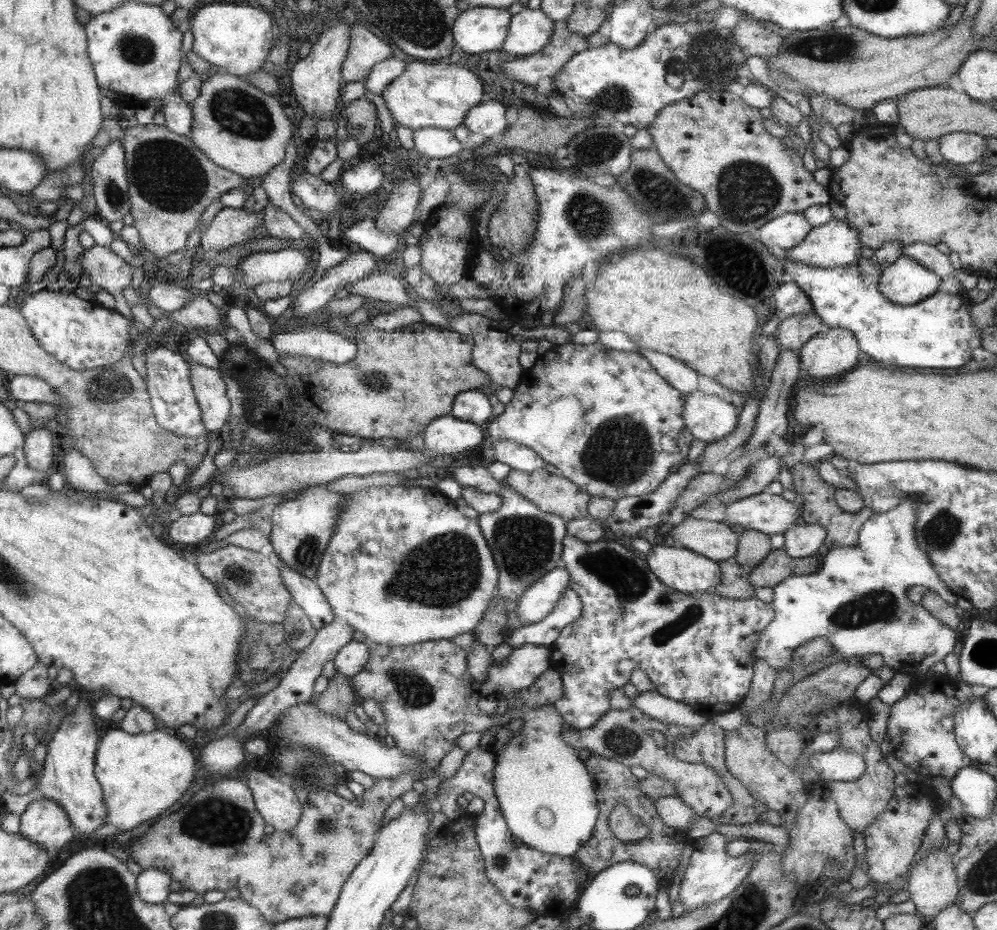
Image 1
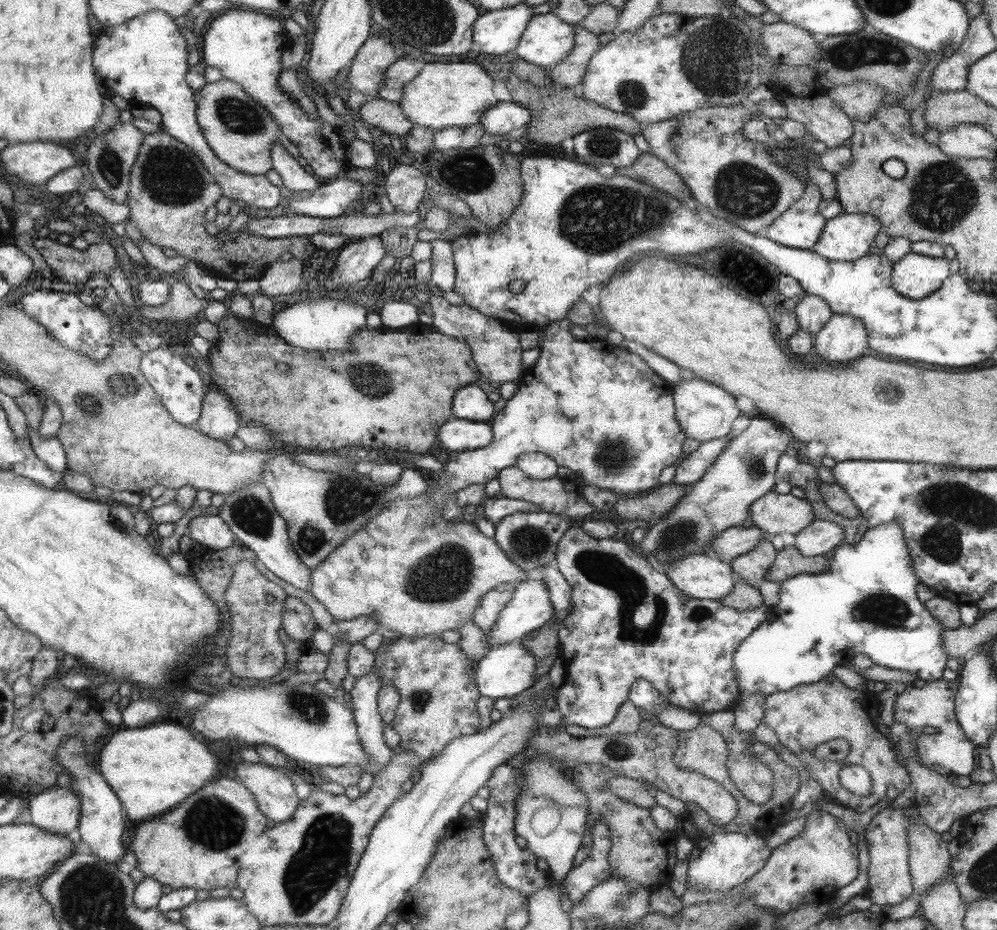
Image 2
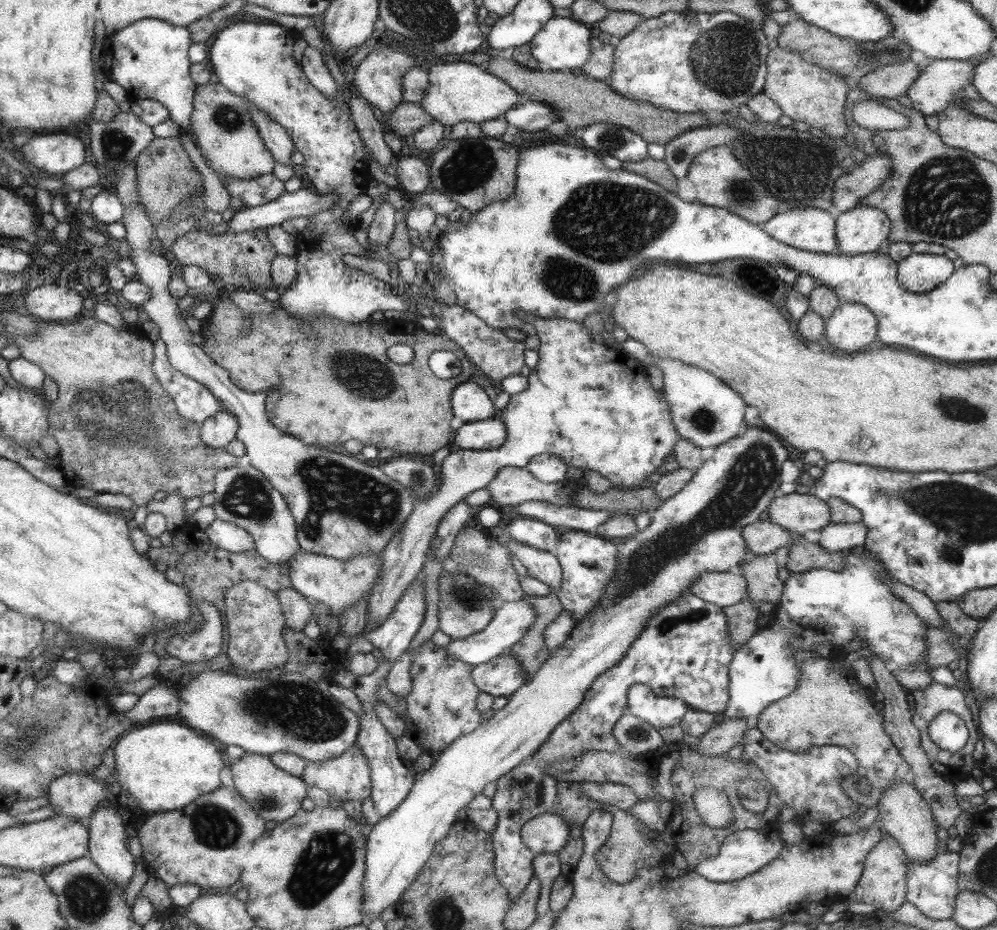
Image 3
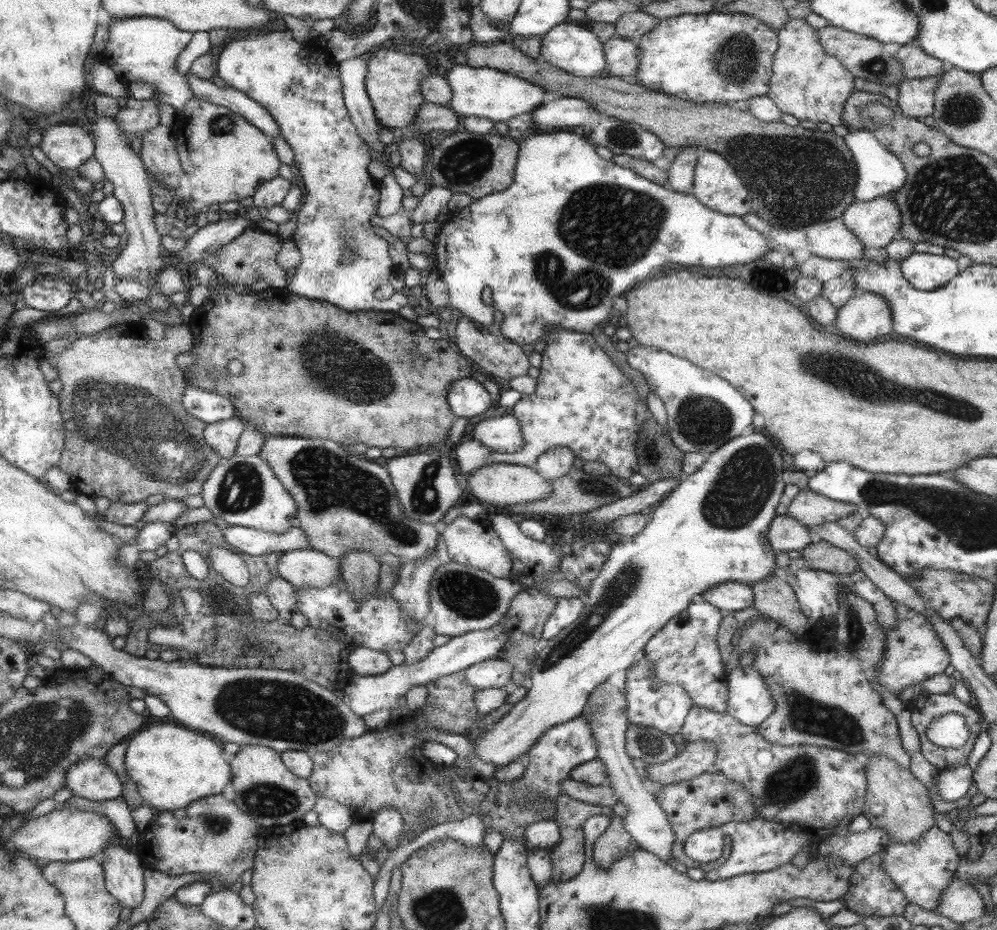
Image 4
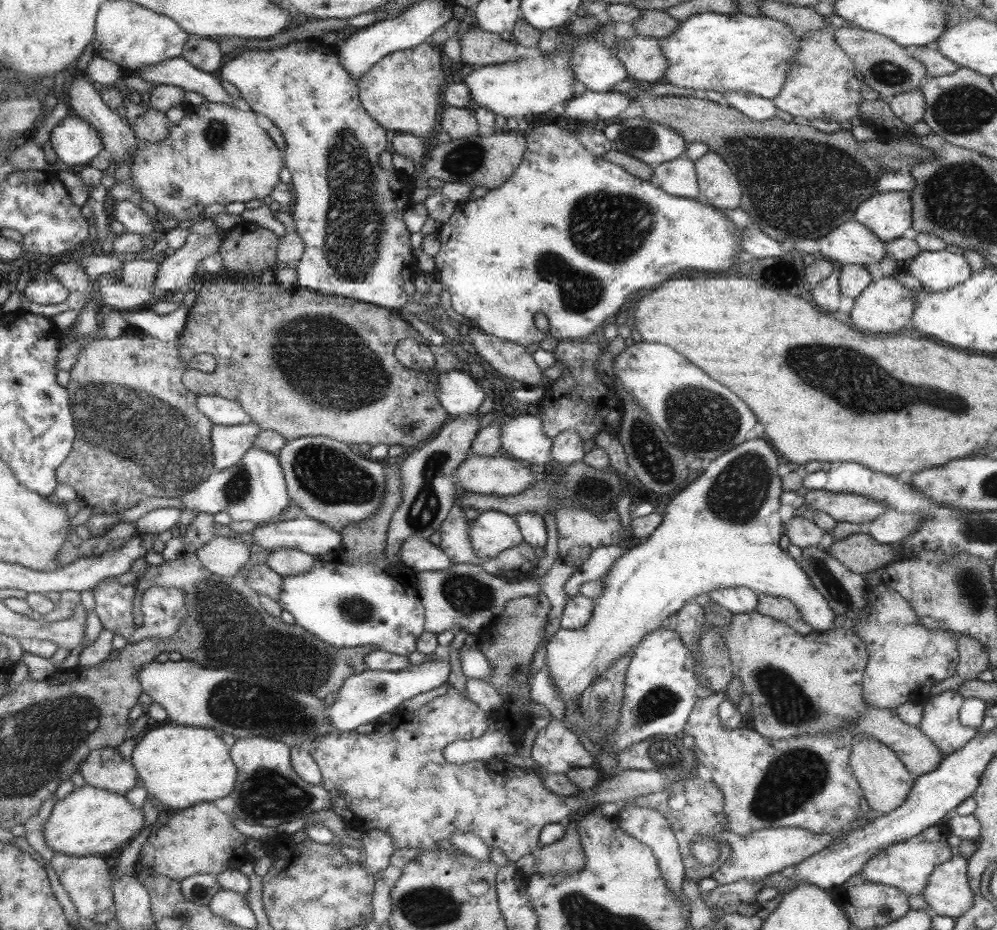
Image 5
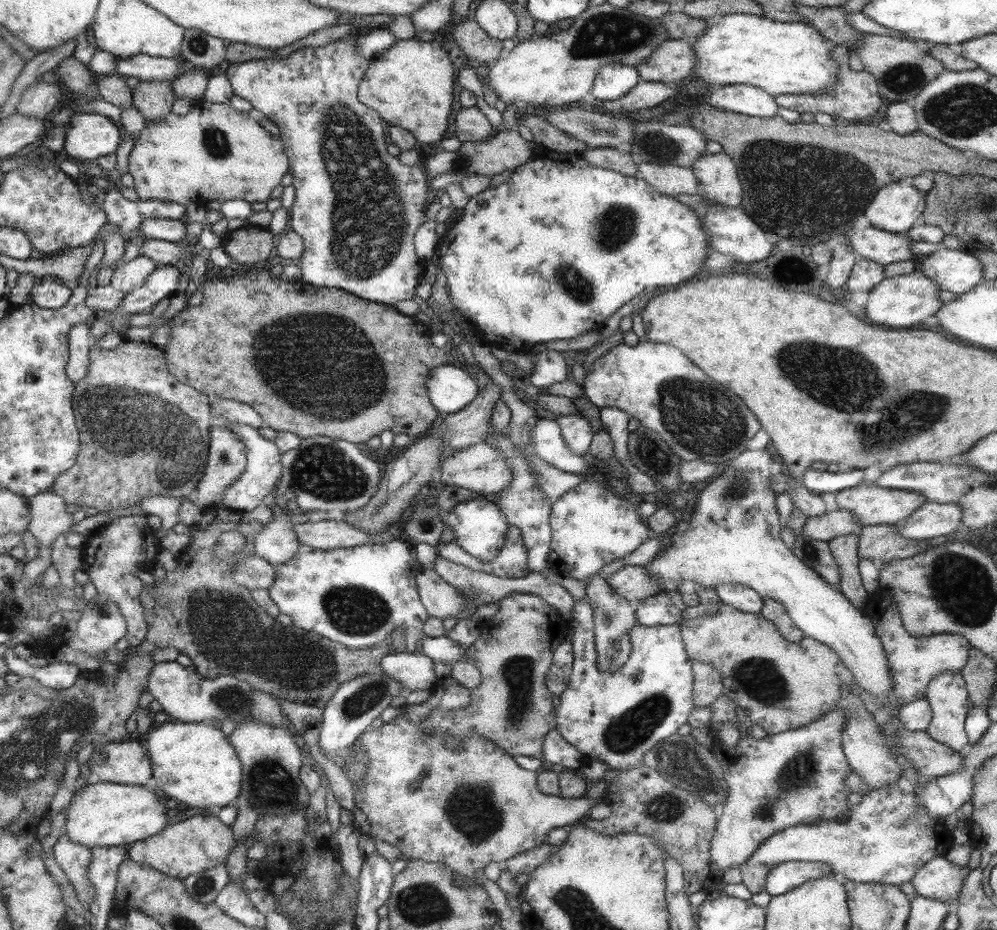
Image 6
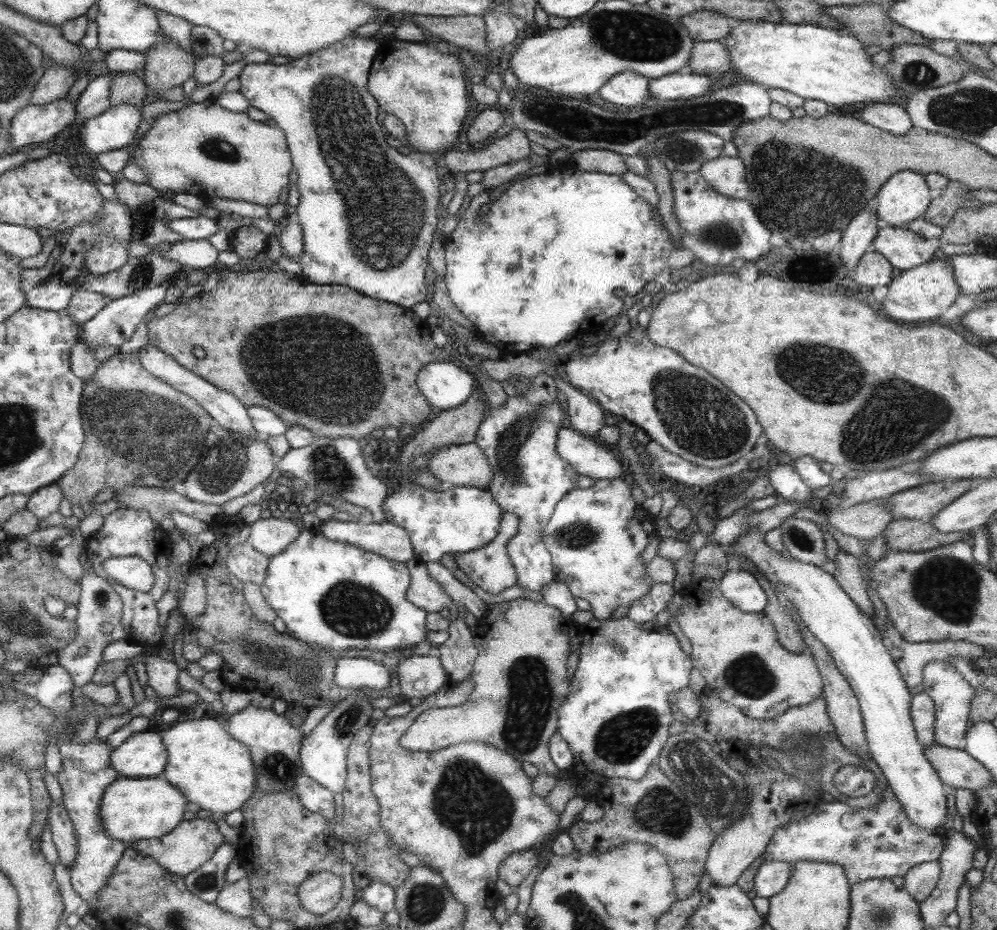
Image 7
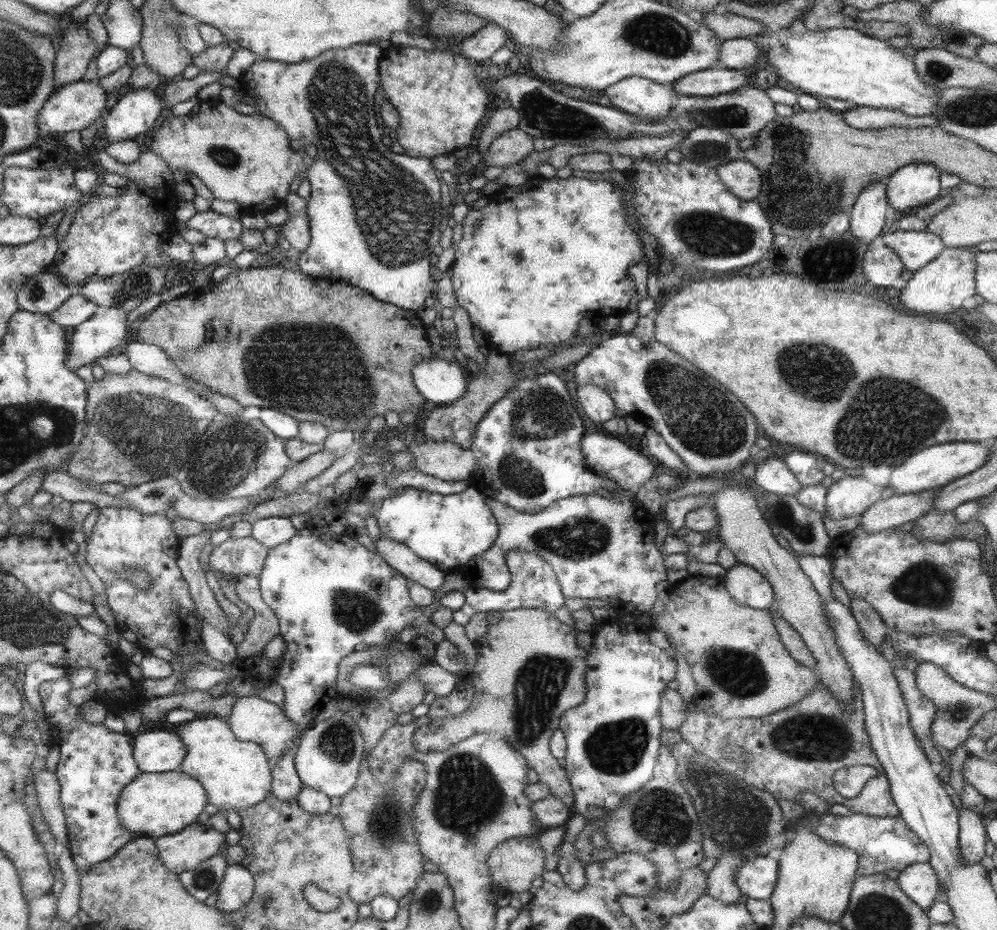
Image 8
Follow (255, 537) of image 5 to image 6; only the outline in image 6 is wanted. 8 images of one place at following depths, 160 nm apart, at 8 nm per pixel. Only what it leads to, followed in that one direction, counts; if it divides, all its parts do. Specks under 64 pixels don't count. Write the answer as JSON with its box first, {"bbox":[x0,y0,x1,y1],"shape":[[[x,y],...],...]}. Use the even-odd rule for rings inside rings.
{"bbox":[293,518,395,550],"shape":[[[326,518],[318,522],[305,520],[303,524],[295,524],[293,533],[295,533],[298,545],[310,546],[319,550],[351,548],[365,544],[385,544],[385,542],[395,540],[388,530],[369,537],[342,521],[335,522],[335,520]]]}

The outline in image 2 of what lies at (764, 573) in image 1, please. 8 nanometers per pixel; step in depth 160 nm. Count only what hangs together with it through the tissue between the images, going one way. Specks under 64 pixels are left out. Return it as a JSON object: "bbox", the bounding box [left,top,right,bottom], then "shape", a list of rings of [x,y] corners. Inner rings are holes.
{"bbox":[764,546,829,583],"shape":[[[785,546],[776,551],[775,560],[768,566],[764,579],[782,583],[796,574],[824,573],[829,560],[823,555],[805,557],[795,547]]]}

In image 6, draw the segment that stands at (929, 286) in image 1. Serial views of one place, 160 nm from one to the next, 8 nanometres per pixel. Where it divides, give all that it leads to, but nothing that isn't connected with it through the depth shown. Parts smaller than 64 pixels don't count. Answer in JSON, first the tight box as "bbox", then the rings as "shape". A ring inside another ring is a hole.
{"bbox":[916,248,981,295],"shape":[[[937,248],[916,262],[916,270],[932,280],[940,290],[947,290],[955,295],[970,291],[981,280],[981,264],[973,258],[971,248],[961,251]]]}

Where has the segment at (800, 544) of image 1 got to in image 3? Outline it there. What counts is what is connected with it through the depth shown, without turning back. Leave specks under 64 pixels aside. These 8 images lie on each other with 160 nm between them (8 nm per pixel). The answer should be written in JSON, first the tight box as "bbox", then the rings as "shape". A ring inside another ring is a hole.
{"bbox":[816,521,867,552],"shape":[[[829,521],[829,524],[820,530],[816,544],[827,552],[860,549],[867,536],[865,525],[863,522],[833,524]]]}

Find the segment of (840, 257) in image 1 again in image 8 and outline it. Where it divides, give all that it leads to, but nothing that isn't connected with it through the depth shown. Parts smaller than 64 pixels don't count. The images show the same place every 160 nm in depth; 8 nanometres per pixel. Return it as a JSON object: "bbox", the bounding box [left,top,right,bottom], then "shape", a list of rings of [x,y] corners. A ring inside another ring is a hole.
{"bbox":[884,162,942,215],"shape":[[[913,162],[898,168],[884,181],[886,201],[897,215],[923,207],[942,194],[940,170],[933,164]]]}

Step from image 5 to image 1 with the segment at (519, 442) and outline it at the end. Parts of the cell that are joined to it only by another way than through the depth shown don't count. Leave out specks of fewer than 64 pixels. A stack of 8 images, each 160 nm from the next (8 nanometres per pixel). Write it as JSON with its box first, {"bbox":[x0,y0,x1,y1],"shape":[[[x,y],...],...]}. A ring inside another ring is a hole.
{"bbox":[421,415,483,456],"shape":[[[447,415],[435,418],[423,429],[421,436],[427,450],[450,456],[453,452],[473,452],[483,434],[479,425]]]}

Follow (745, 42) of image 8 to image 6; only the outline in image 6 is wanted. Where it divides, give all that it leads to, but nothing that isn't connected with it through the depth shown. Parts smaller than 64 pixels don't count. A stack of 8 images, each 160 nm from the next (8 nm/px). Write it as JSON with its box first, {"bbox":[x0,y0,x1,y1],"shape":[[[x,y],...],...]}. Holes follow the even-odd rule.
{"bbox":[634,40,695,83],"shape":[[[665,40],[649,58],[634,64],[638,78],[647,82],[675,83],[692,76],[695,53],[688,40]]]}

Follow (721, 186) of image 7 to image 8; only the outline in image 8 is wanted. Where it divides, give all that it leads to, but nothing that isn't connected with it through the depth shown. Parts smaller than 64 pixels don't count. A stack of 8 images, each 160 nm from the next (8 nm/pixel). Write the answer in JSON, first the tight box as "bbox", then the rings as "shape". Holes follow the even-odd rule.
{"bbox":[715,158,761,200],"shape":[[[737,158],[715,168],[719,180],[741,200],[751,200],[759,192],[761,173],[745,158]]]}

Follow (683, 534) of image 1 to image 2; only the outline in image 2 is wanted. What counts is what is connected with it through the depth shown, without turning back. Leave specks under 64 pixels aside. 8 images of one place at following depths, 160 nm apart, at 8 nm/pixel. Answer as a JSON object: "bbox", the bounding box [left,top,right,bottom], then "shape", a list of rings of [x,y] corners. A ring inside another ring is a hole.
{"bbox":[707,525,767,558],"shape":[[[741,525],[731,526],[717,534],[707,549],[721,558],[735,558],[759,544],[761,538],[767,538],[755,527],[743,528]]]}

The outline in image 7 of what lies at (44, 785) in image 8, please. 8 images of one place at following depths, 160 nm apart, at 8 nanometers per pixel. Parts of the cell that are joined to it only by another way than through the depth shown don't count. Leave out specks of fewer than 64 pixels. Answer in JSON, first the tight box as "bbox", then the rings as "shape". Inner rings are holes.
{"bbox":[49,803,80,868],"shape":[[[52,803],[49,818],[59,861],[65,866],[73,868],[75,861],[78,860],[80,849],[79,835],[74,821],[71,820],[65,806],[56,803]]]}

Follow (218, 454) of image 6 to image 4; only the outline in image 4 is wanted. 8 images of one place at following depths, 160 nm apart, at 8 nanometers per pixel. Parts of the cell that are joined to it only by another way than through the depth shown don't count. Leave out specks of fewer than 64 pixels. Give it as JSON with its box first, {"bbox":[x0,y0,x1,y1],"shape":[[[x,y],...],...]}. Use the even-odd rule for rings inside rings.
{"bbox":[205,415,247,460],"shape":[[[237,415],[206,426],[205,440],[222,459],[231,460],[239,435],[247,428],[246,422]]]}

